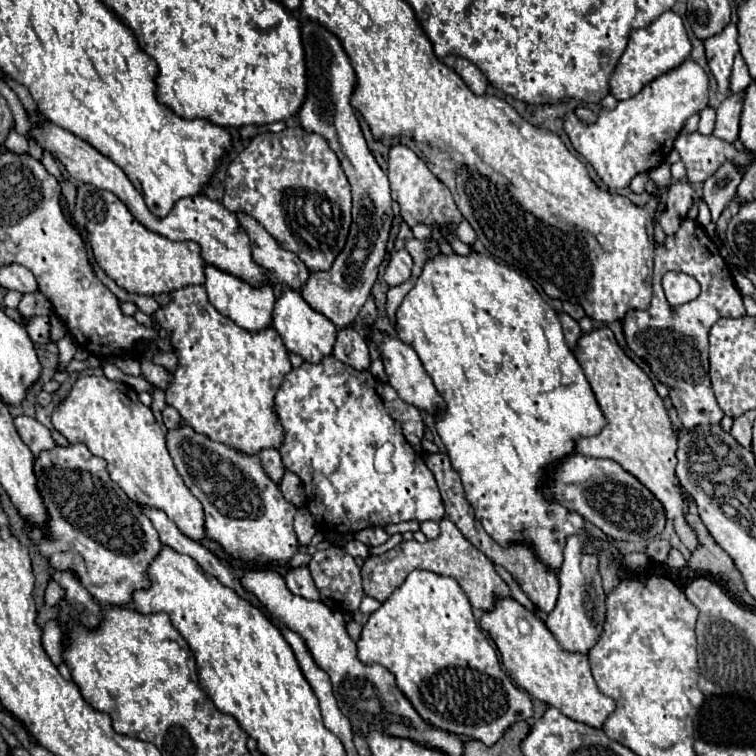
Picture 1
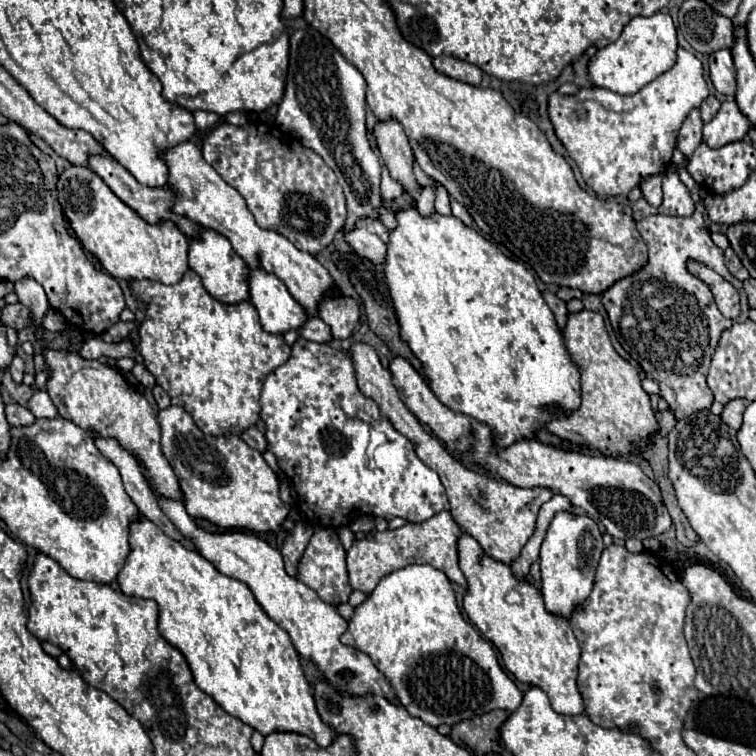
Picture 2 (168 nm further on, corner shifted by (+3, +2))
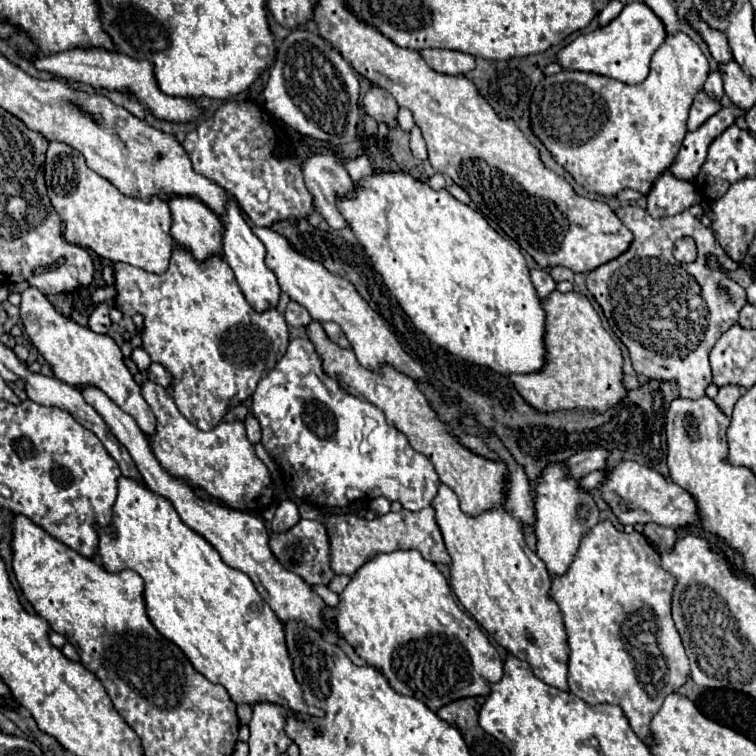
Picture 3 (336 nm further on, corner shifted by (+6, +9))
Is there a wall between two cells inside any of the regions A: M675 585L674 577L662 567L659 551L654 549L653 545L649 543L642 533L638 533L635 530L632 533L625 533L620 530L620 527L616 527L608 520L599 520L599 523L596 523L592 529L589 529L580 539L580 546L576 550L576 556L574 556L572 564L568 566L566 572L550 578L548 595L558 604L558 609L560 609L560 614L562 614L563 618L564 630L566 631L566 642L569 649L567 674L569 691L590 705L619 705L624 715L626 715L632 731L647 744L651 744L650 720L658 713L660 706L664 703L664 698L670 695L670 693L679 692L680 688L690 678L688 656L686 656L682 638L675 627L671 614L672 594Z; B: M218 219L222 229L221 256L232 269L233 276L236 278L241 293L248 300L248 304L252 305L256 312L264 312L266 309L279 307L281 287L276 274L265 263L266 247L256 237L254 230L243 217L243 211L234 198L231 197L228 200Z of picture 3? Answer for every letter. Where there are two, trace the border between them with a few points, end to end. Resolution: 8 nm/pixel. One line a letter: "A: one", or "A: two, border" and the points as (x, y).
A: one
B: one

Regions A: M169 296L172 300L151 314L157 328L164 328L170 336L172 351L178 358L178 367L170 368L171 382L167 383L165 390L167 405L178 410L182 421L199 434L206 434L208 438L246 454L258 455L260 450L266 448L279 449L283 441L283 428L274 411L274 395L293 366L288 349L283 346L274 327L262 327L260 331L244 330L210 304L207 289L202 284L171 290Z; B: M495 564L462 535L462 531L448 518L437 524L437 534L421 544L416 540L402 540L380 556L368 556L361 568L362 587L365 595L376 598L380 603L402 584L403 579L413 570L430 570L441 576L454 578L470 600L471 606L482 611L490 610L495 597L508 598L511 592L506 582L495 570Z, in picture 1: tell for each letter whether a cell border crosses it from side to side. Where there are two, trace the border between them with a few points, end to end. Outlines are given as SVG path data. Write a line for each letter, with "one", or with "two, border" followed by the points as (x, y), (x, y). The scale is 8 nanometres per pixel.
A: one
B: one

